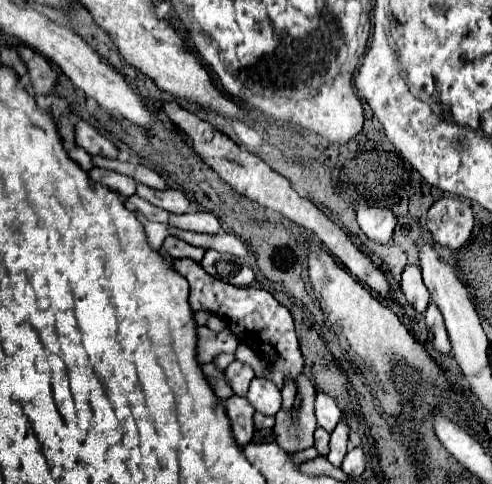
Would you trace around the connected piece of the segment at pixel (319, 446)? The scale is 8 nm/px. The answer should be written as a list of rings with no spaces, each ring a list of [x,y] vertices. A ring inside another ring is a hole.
[[[316,429],[314,431],[314,447],[318,451],[318,455],[328,455],[328,441],[330,441],[330,435],[324,431],[324,429]]]

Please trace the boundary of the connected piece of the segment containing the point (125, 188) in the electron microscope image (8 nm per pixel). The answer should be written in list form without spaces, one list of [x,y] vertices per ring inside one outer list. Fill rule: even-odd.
[[[94,167],[92,171],[88,171],[88,175],[94,179],[94,183],[102,183],[108,189],[116,191],[122,197],[130,197],[136,193],[136,181],[128,175],[116,173],[116,171],[108,171],[108,169],[98,169]]]

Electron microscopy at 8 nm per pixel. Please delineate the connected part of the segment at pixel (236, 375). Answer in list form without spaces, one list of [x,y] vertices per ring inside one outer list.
[[[234,361],[234,363],[230,363],[230,367],[226,367],[224,377],[226,377],[228,385],[232,387],[232,391],[236,395],[244,397],[246,391],[248,391],[250,381],[254,379],[254,371],[252,371],[252,367],[248,367],[248,365],[240,363],[240,361]]]

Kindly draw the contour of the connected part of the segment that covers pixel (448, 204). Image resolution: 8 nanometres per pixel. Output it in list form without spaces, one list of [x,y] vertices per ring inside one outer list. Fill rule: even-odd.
[[[442,197],[430,207],[426,227],[438,245],[452,251],[460,249],[468,241],[474,227],[472,207],[468,201]]]

